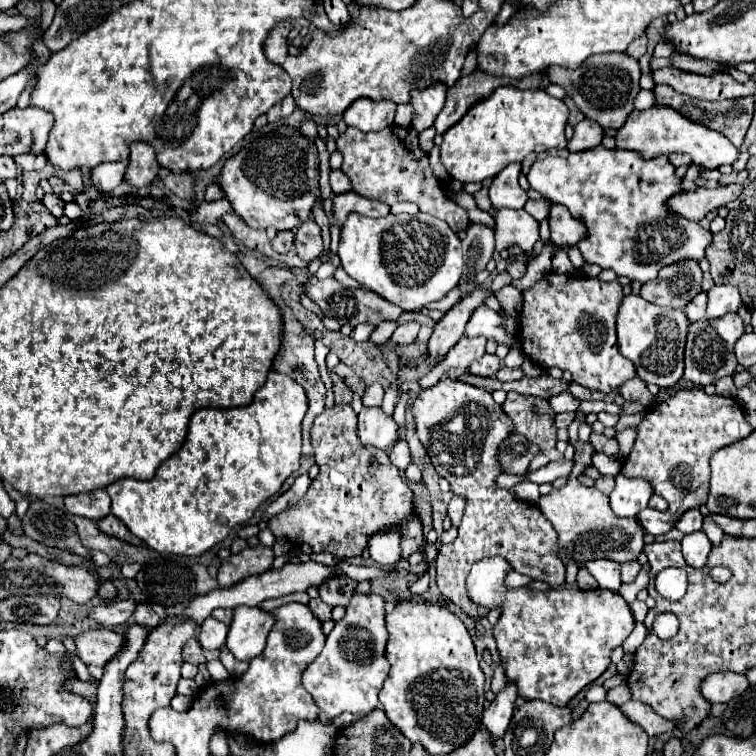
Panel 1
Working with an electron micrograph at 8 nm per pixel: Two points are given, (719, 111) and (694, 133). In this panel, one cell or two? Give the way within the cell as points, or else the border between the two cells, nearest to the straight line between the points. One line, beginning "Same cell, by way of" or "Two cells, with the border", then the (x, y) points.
Two cells, with the border (677, 112), (680, 112), (689, 120), (701, 126), (721, 132), (729, 140)

